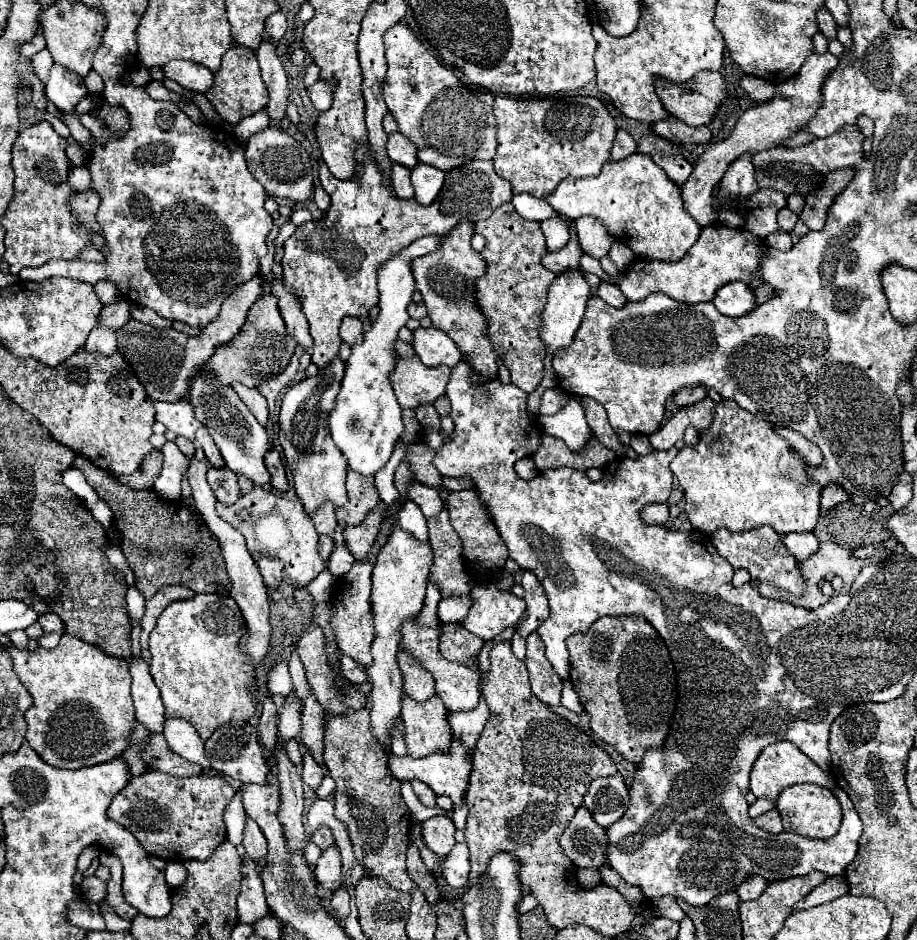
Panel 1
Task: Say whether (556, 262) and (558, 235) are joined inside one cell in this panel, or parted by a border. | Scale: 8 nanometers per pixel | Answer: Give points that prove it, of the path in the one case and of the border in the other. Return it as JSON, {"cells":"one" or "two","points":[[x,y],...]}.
{"cells":"two","points":[[547,251],[557,251],[558,249],[562,249],[562,247],[564,247],[564,245],[568,243],[568,241],[570,240],[569,227]]}

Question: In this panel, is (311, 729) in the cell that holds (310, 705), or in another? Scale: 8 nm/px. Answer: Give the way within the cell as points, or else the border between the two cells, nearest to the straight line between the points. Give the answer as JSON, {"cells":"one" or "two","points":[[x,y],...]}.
{"cells":"one","points":[[315,721]]}

